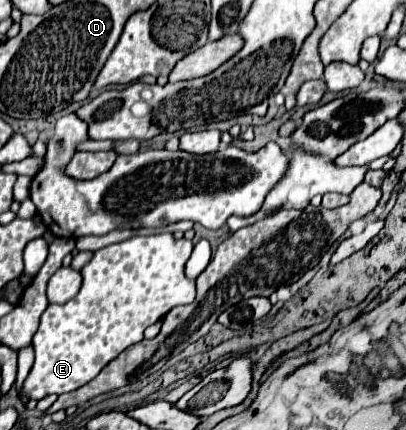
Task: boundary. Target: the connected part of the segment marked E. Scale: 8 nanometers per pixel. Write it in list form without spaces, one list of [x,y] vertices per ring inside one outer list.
[[[154,234],[154,236],[134,236],[124,242],[106,246],[94,252],[92,260],[80,270],[82,288],[66,304],[50,304],[40,320],[40,328],[34,334],[36,362],[22,384],[22,394],[28,400],[42,400],[48,394],[64,394],[78,390],[88,384],[112,358],[124,352],[128,346],[142,340],[144,330],[158,322],[174,306],[190,304],[196,296],[194,282],[184,276],[184,264],[192,254],[190,240],[174,240],[172,234]]]

